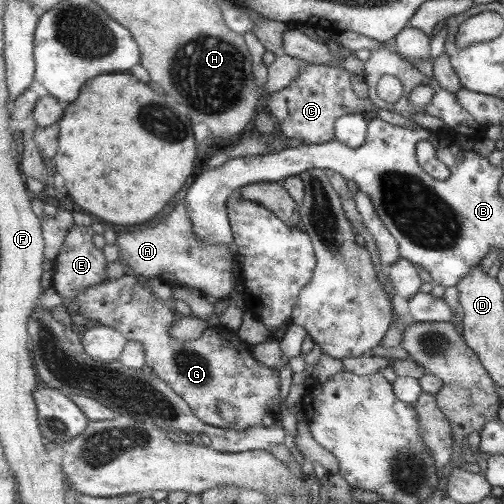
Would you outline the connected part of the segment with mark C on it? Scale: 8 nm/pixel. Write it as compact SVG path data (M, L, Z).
M307 65L299 70L298 77L286 88L267 96L264 111L279 125L279 130L287 138L302 140L305 145L321 144L334 138L334 122L340 117L351 114L361 114L362 111L377 112L377 107L369 100L358 98L352 91L351 77L361 74L351 74L339 66Z

